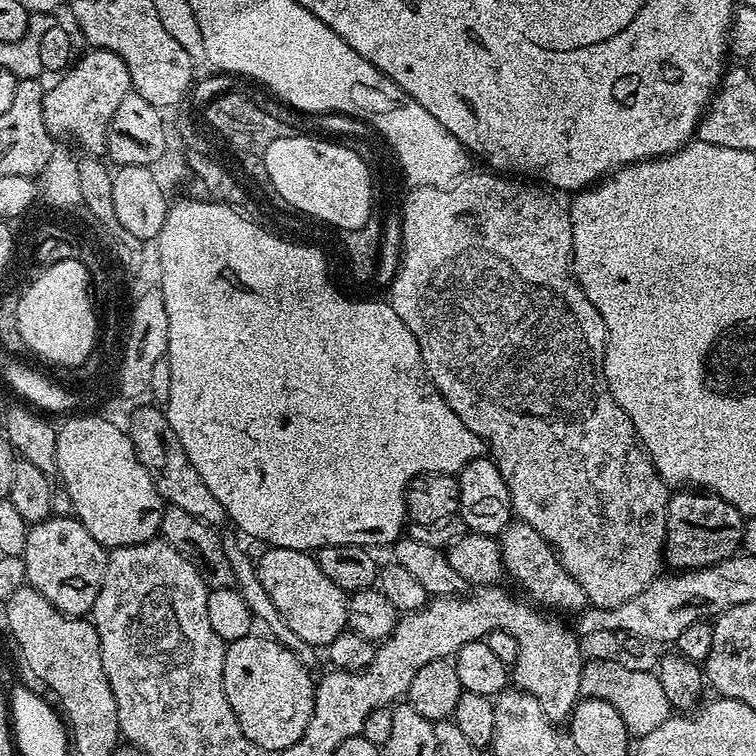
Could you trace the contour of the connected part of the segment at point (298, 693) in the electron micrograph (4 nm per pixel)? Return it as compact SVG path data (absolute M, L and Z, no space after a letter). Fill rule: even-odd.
M267 634L231 641L224 650L222 682L226 698L242 726L242 734L265 753L279 754L304 736L310 722L316 689L314 676L286 646Z

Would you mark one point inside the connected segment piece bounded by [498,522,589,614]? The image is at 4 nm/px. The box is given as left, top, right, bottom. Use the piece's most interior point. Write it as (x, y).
(527, 556)

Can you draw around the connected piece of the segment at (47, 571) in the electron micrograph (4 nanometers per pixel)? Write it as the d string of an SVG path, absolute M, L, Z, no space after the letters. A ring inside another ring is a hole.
M49 516L47 520L37 520L29 527L26 534L26 550L23 554L25 562L25 578L27 583L46 602L50 602L59 612L65 612L68 616L87 617L92 611L94 602L102 590L102 578L106 574L106 562L108 561L108 552L82 526L82 522L73 516Z

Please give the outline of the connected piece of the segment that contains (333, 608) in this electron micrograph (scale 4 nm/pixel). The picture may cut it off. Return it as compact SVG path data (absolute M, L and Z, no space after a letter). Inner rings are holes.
M289 548L263 549L264 553L256 560L258 582L262 582L266 594L270 594L278 614L302 638L302 642L313 646L327 646L338 638L348 626L348 596L318 566L315 555Z

